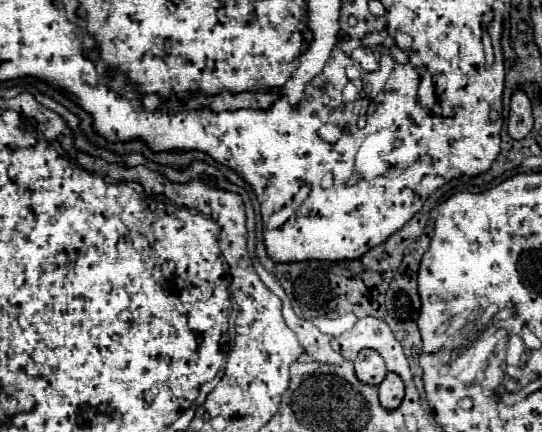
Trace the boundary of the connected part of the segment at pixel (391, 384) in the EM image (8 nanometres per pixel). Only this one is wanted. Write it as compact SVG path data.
M387 373L385 381L379 385L379 403L383 409L397 409L401 405L401 399L403 399L403 393L405 393L405 387L403 387L403 381L399 379L399 375L395 373Z

